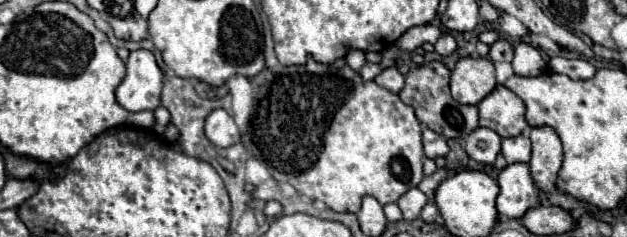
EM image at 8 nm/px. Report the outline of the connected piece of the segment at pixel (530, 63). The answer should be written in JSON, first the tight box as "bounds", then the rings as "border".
{"bounds":[512,43,546,77],"border":[[[518,43],[514,47],[514,59],[512,59],[512,67],[516,75],[524,75],[524,77],[536,77],[540,73],[546,71],[546,61],[542,57],[542,53],[528,43]]]}

